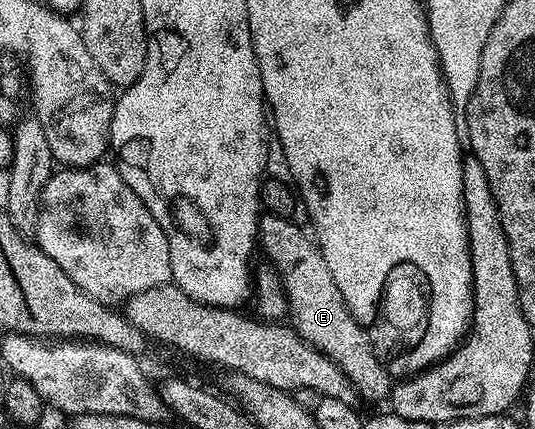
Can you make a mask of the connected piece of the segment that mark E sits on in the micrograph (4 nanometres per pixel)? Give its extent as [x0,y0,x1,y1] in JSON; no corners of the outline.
[257,212,391,399]

